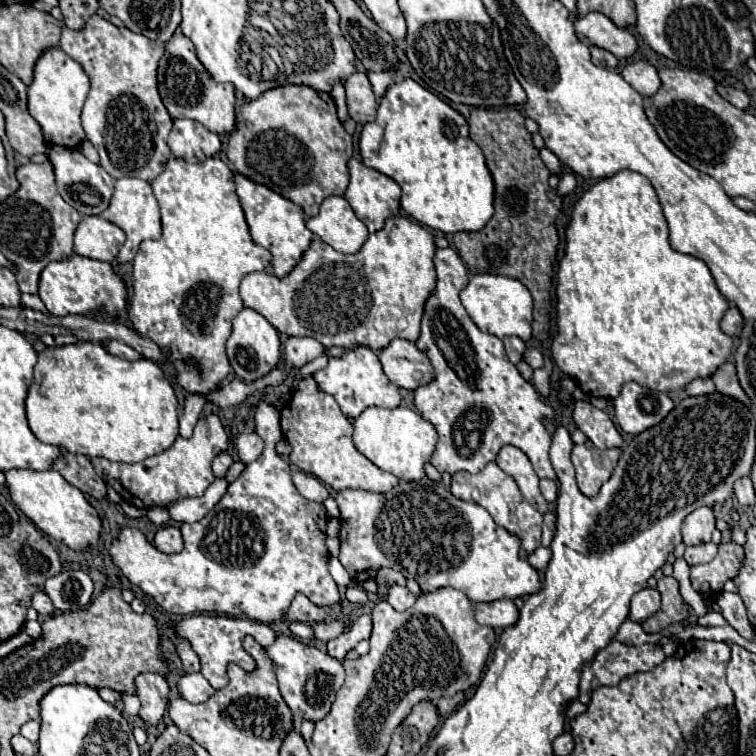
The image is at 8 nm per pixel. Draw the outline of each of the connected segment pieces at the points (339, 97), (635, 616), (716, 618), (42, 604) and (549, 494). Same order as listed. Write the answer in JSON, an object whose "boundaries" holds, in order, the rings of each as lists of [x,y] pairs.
{"boundaries":[[[[337,83],[334,85],[330,95],[335,102],[338,118],[343,124],[349,117],[346,105],[346,94],[343,84]]],[[[644,588],[642,592],[638,592],[638,594],[632,598],[630,620],[636,620],[638,624],[642,624],[642,622],[648,620],[648,616],[652,616],[658,608],[660,608],[660,594],[658,594],[658,590]]],[[[708,608],[708,614],[702,616],[702,618],[698,618],[696,624],[700,624],[700,626],[726,626],[728,622],[718,612],[714,612],[714,610]]],[[[36,592],[36,594],[32,596],[32,608],[34,608],[40,616],[50,616],[50,614],[54,614],[52,602],[50,602],[50,598],[48,598],[44,592]]],[[[540,480],[540,492],[542,492],[542,496],[548,502],[554,502],[556,500],[556,492],[558,492],[558,486],[556,486],[554,480]]]]}

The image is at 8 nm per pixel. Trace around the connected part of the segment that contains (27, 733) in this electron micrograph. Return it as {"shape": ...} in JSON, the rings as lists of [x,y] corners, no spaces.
{"shape":[[[38,720],[26,722],[26,724],[22,726],[22,730],[20,730],[20,734],[22,734],[24,738],[28,738],[32,744],[38,744],[38,732],[40,732],[40,722],[38,722]]]}

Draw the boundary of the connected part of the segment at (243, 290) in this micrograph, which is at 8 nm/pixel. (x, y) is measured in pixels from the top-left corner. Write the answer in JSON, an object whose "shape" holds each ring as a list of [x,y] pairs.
{"shape":[[[392,216],[380,232],[370,234],[366,244],[356,254],[342,254],[328,248],[322,240],[312,240],[304,252],[300,264],[284,278],[276,278],[268,272],[252,272],[240,284],[240,298],[246,308],[260,312],[278,332],[288,336],[312,336],[326,348],[342,346],[368,346],[372,350],[386,348],[394,338],[416,342],[420,336],[420,320],[424,314],[424,302],[436,288],[436,268],[432,256],[436,252],[434,236],[418,222],[404,216]]]}

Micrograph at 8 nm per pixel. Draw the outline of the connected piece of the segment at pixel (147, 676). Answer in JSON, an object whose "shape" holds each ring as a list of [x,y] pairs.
{"shape":[[[142,672],[134,680],[136,694],[140,698],[140,718],[146,726],[158,726],[168,706],[168,684],[164,676],[154,672]]]}

